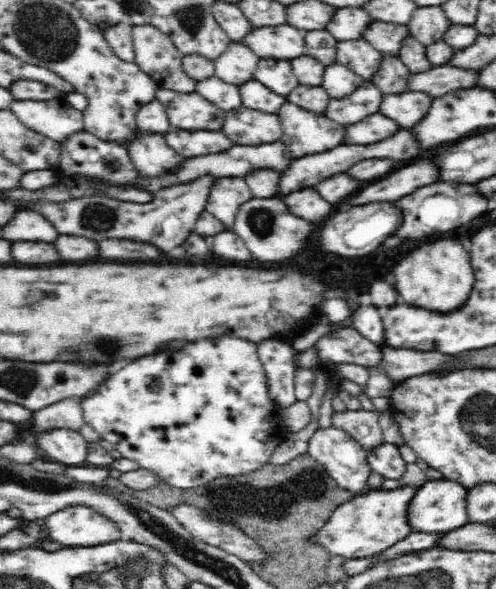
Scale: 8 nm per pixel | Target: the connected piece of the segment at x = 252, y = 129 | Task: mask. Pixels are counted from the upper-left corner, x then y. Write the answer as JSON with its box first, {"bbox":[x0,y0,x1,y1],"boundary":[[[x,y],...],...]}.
{"bbox":[221,107,283,145],"boundary":[[[241,107],[225,115],[221,129],[237,145],[261,145],[279,141],[283,127],[277,115],[267,115],[263,111],[251,111]]]}

